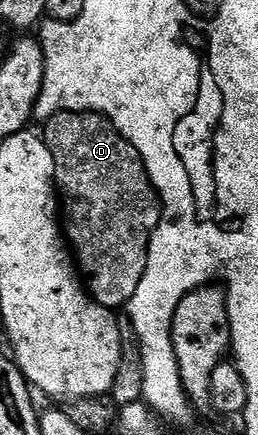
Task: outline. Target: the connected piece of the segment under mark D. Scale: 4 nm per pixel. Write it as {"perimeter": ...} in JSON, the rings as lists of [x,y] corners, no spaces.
{"perimeter":[[[62,110],[57,116],[46,119],[44,126],[47,127],[41,130],[41,137],[49,152],[53,152],[61,226],[77,273],[93,301],[107,310],[118,311],[133,300],[133,292],[137,292],[145,276],[151,237],[163,219],[159,194],[141,160],[141,152],[121,136],[119,129],[105,115]]]}

